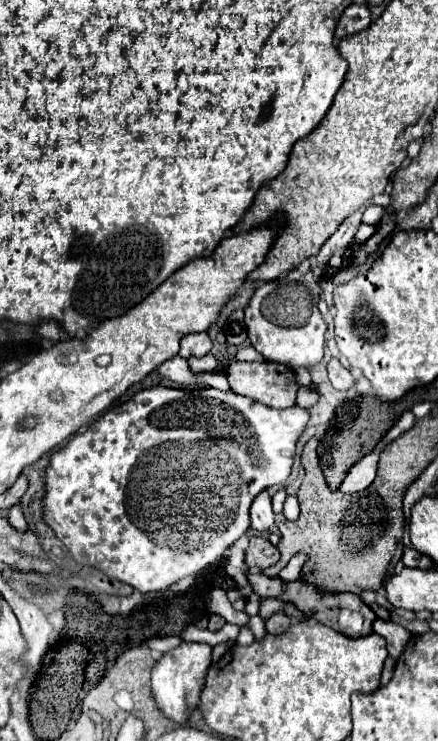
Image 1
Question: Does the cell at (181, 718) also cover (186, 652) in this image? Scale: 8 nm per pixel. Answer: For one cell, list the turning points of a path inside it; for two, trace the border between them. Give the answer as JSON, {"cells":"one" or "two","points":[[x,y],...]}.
{"cells":"one","points":[[176,703]]}

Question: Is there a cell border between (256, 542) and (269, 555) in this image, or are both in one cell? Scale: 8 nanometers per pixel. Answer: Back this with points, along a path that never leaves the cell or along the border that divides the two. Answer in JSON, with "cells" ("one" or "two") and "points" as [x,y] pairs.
{"cells":"one","points":[[269,548]]}

